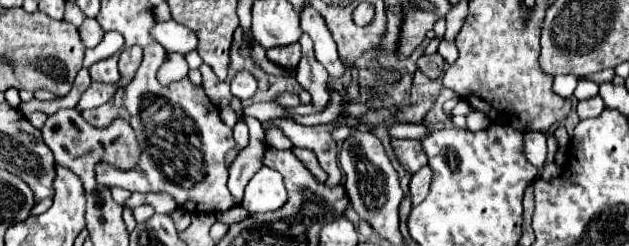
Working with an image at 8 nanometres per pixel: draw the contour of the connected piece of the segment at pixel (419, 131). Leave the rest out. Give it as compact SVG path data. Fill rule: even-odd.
M398 124L388 130L391 137L397 139L417 139L425 137L429 134L429 129L422 125L414 124Z

